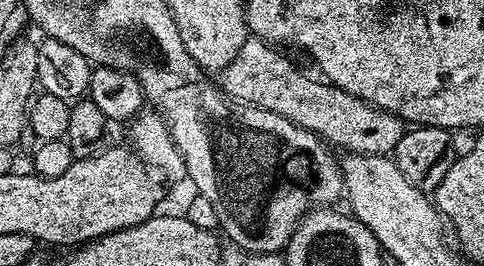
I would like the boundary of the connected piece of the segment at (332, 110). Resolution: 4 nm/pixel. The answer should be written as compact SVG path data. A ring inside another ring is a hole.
M249 35L234 61L219 74L223 92L237 103L274 111L274 115L290 119L290 123L323 137L329 146L341 145L348 153L366 153L369 157L391 154L406 132L405 122L323 79L307 77L284 53L287 52L260 37Z

